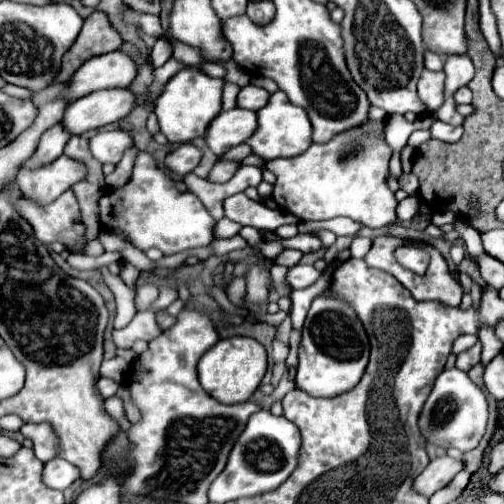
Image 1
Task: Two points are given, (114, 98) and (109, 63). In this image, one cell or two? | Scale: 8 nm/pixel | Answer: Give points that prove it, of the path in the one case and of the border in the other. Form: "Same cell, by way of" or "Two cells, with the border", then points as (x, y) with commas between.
Two cells, with the border (73, 101), (80, 99), (81, 97), (88, 95), (89, 93), (94, 93), (103, 89), (110, 89), (113, 87), (130, 88)

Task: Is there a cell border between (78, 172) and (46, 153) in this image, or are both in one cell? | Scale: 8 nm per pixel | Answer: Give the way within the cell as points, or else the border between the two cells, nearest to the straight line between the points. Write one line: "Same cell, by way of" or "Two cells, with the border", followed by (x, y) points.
Two cells, with the border (23, 168), (34, 169), (42, 167), (43, 165), (48, 165), (49, 163), (55, 161), (55, 159), (58, 159), (62, 154), (64, 154)

